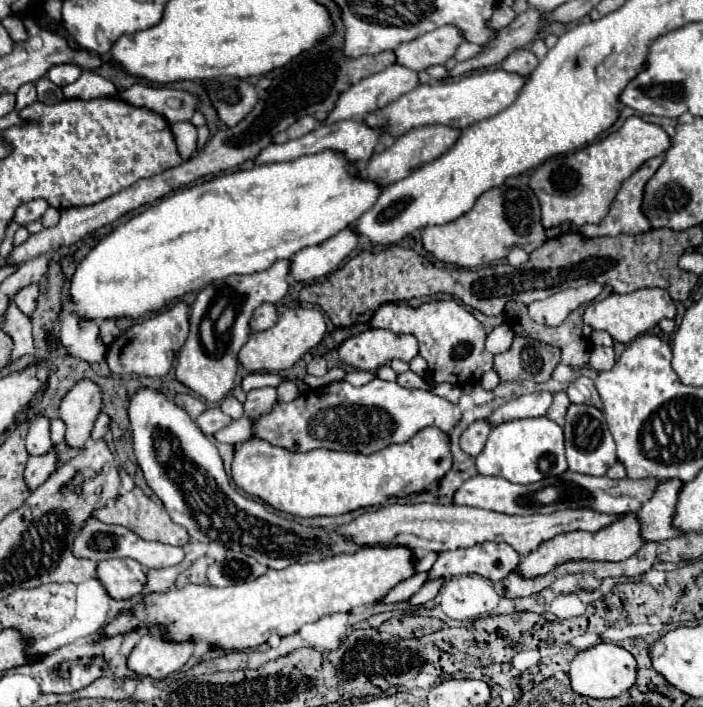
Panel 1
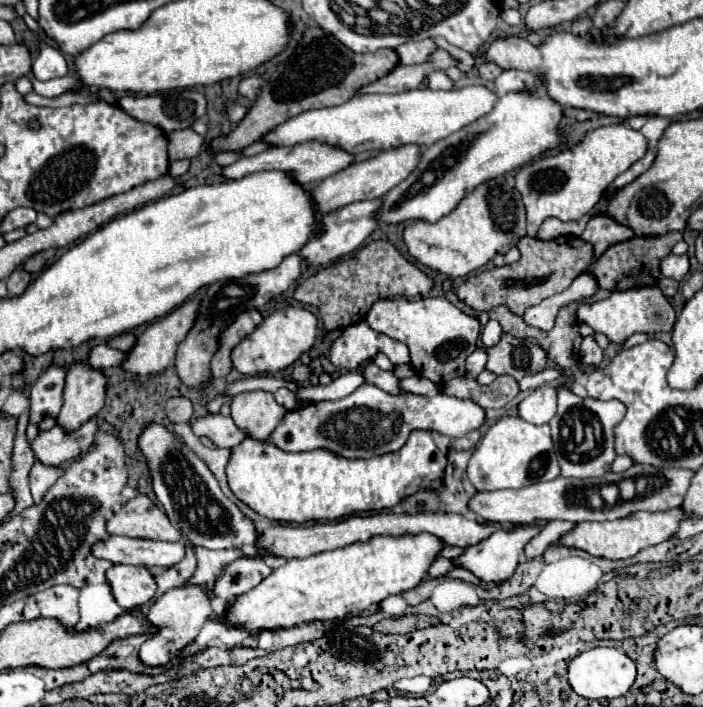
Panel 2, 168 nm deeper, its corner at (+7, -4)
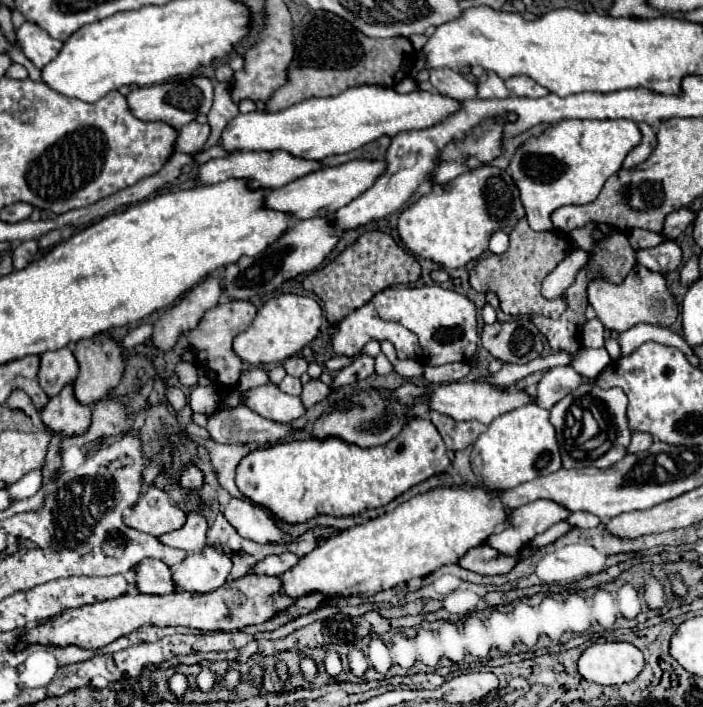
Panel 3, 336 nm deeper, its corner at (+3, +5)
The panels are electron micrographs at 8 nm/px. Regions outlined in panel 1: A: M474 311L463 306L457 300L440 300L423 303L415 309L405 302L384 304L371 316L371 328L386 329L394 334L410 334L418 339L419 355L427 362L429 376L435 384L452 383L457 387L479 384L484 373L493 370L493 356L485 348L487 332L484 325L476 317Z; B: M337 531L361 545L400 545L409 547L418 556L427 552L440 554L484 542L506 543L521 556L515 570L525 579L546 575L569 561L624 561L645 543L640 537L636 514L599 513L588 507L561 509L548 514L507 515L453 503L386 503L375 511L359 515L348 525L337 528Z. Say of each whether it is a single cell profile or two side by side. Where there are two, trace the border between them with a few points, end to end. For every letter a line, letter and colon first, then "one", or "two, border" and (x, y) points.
A: one
B: two, border (623, 516), (597, 531), (561, 532), (544, 540), (521, 557)

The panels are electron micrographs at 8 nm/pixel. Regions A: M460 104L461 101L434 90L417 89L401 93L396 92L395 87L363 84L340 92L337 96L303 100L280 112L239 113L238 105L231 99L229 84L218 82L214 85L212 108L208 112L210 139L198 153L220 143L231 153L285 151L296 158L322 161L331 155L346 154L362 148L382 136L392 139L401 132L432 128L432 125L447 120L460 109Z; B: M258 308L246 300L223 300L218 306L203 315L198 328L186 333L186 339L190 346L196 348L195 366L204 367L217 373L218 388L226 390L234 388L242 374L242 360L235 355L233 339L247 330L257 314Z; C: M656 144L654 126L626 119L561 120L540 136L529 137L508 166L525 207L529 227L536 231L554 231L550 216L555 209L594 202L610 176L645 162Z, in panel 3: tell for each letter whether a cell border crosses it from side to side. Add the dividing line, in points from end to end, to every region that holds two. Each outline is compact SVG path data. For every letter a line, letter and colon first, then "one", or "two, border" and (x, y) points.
A: two, border (239, 113), (221, 130), (220, 142)
B: one
C: two, border (638, 123), (641, 138), (622, 161), (622, 168)

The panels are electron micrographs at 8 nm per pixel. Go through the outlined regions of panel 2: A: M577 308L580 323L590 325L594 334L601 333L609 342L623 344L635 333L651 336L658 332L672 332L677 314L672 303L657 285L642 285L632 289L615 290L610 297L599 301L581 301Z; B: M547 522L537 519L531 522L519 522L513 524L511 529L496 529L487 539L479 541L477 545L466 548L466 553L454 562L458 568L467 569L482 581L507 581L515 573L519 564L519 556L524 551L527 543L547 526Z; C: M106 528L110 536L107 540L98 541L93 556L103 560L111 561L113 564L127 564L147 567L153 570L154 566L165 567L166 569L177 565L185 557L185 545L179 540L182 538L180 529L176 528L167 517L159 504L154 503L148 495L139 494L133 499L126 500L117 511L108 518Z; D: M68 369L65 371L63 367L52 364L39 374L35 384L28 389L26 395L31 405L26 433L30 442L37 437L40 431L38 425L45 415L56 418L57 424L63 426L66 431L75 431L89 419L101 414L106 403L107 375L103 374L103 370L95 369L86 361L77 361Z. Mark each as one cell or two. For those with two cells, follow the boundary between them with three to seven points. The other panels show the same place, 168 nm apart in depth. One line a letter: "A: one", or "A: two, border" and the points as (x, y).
A: one
B: one
C: two, border (110, 535), (118, 534), (156, 540), (178, 541)
D: two, border (66, 371), (62, 405), (57, 417)

